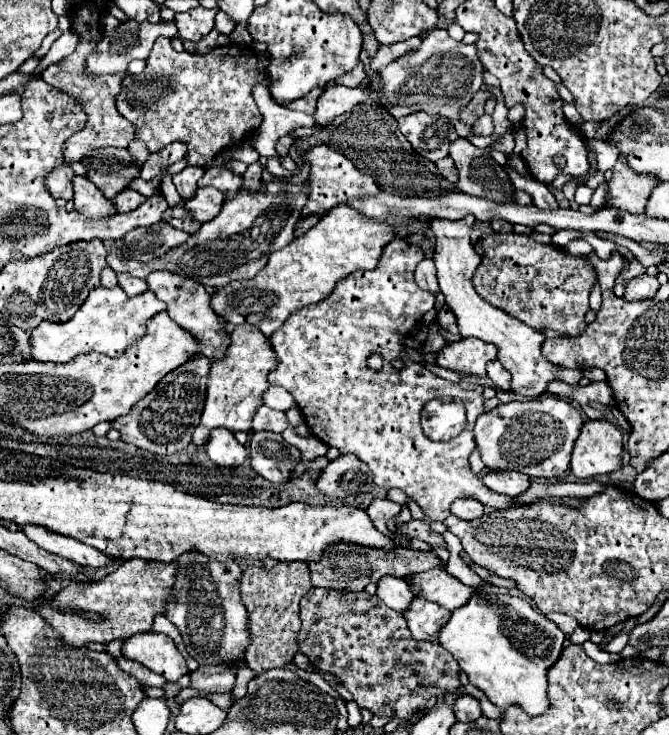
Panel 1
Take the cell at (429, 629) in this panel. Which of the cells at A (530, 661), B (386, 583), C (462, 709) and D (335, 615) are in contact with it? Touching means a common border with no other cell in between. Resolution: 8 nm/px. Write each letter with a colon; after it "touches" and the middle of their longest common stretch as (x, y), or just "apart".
A: touches (442, 627)
B: touches (408, 606)
C: apart
D: touches (412, 634)

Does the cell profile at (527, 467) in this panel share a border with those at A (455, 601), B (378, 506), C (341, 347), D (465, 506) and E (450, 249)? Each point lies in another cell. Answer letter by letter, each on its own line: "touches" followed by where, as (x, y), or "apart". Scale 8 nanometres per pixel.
A: apart
B: apart
C: touches (473, 429)
D: apart
E: touches (537, 397)

